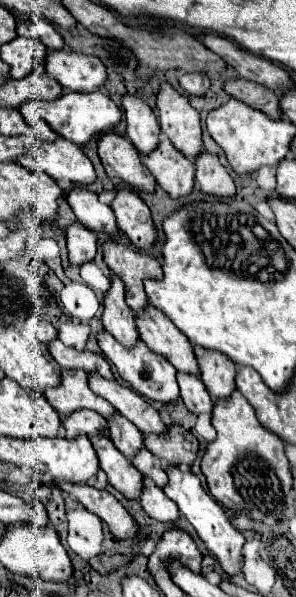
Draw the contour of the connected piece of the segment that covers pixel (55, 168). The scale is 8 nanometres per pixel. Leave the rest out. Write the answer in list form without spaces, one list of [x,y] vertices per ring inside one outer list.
[[[65,138],[55,142],[35,142],[29,154],[17,158],[17,162],[29,170],[47,172],[51,178],[67,180],[75,186],[89,186],[97,180],[93,164],[85,152]]]

